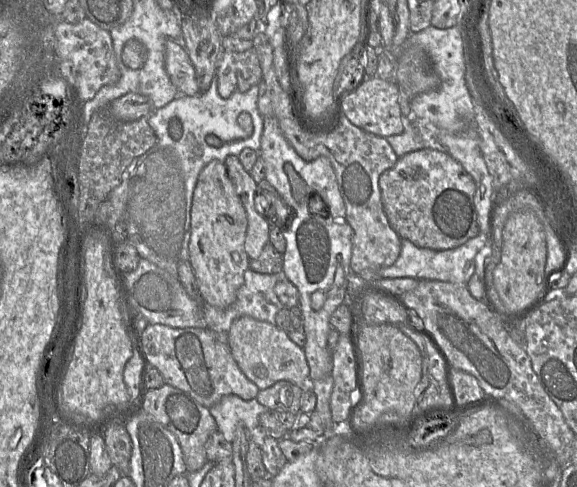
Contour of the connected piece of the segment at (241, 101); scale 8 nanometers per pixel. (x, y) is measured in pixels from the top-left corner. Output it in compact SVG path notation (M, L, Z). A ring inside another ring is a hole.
M215 74L205 92L192 96L178 95L165 106L151 112L148 116L148 124L156 135L156 144L146 153L133 159L124 172L121 183L111 191L107 198L116 209L120 219L127 224L128 241L137 249L140 258L149 260L173 276L178 276L179 263L189 260L191 207L198 176L202 169L212 160L225 163L228 156L238 156L245 148L259 152L261 146L263 116L257 106L259 86L253 85L243 93L235 90L229 98L222 98L217 86ZM241 112L246 112L251 116L252 134L247 134L239 126L237 118Z

